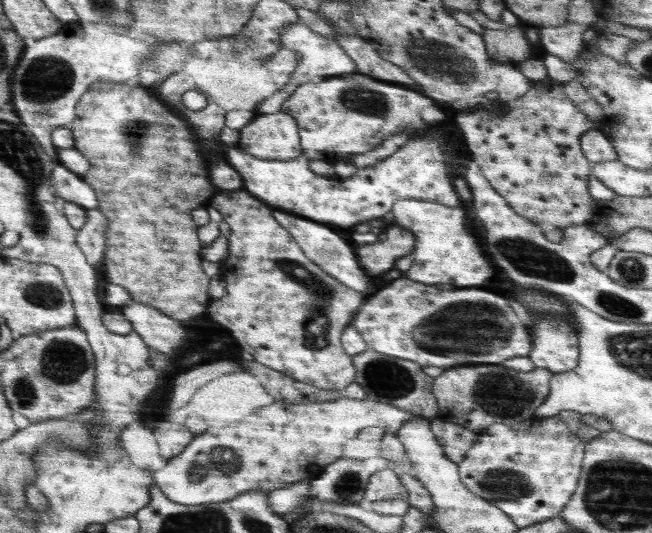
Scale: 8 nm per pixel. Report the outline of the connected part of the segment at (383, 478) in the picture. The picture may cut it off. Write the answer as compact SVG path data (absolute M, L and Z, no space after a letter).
M386 468L370 476L363 498L369 503L392 500L392 498L402 498L402 500L408 501L408 489L402 485L396 470Z

